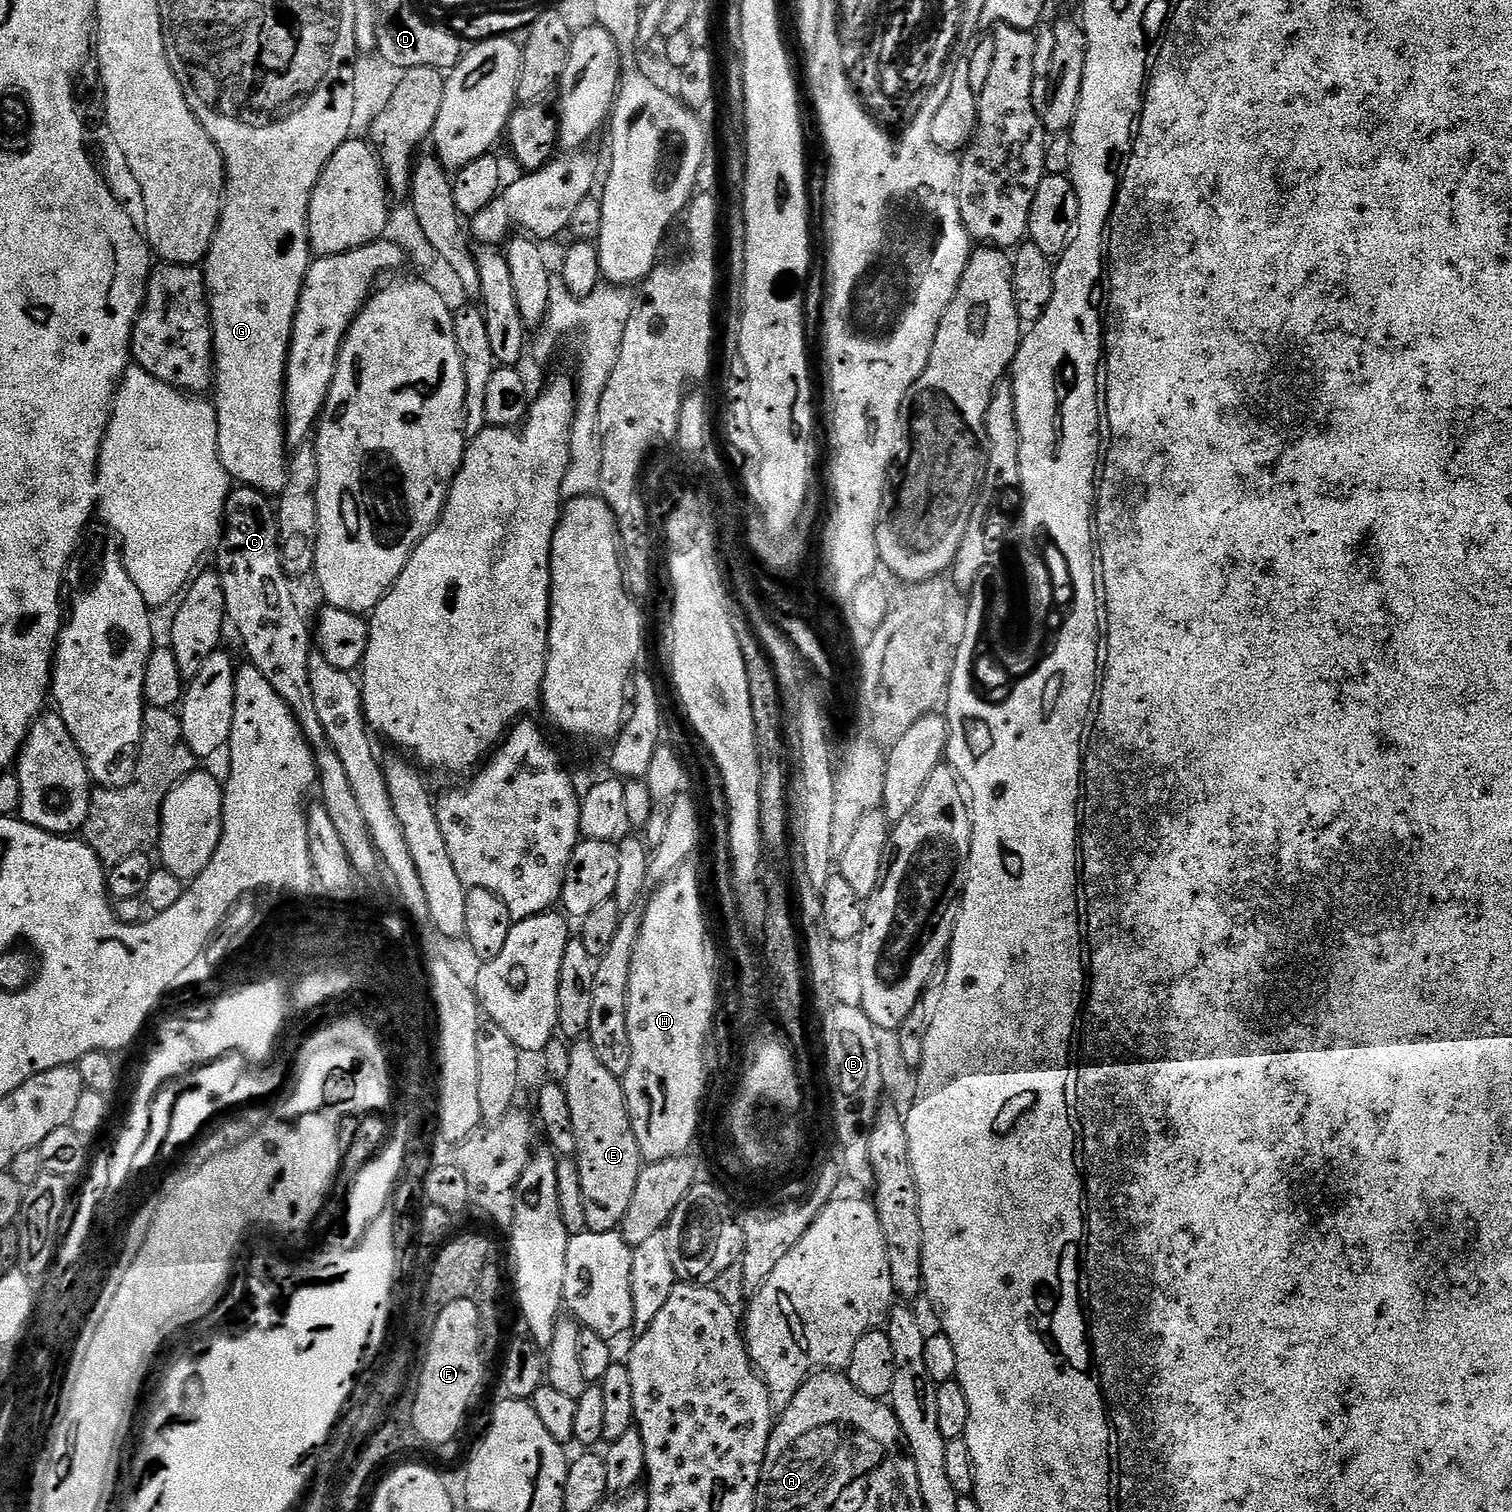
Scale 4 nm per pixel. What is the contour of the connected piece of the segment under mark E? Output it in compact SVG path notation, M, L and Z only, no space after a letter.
M587 1038L577 1039L571 1045L570 1074L562 1083L570 1102L570 1118L574 1118L574 1159L582 1174L587 1231L615 1232L630 1207L630 1198L634 1198L634 1186L638 1186L642 1167L640 1147L634 1138L624 1097L624 1085L606 1070L606 1066L602 1066Z

